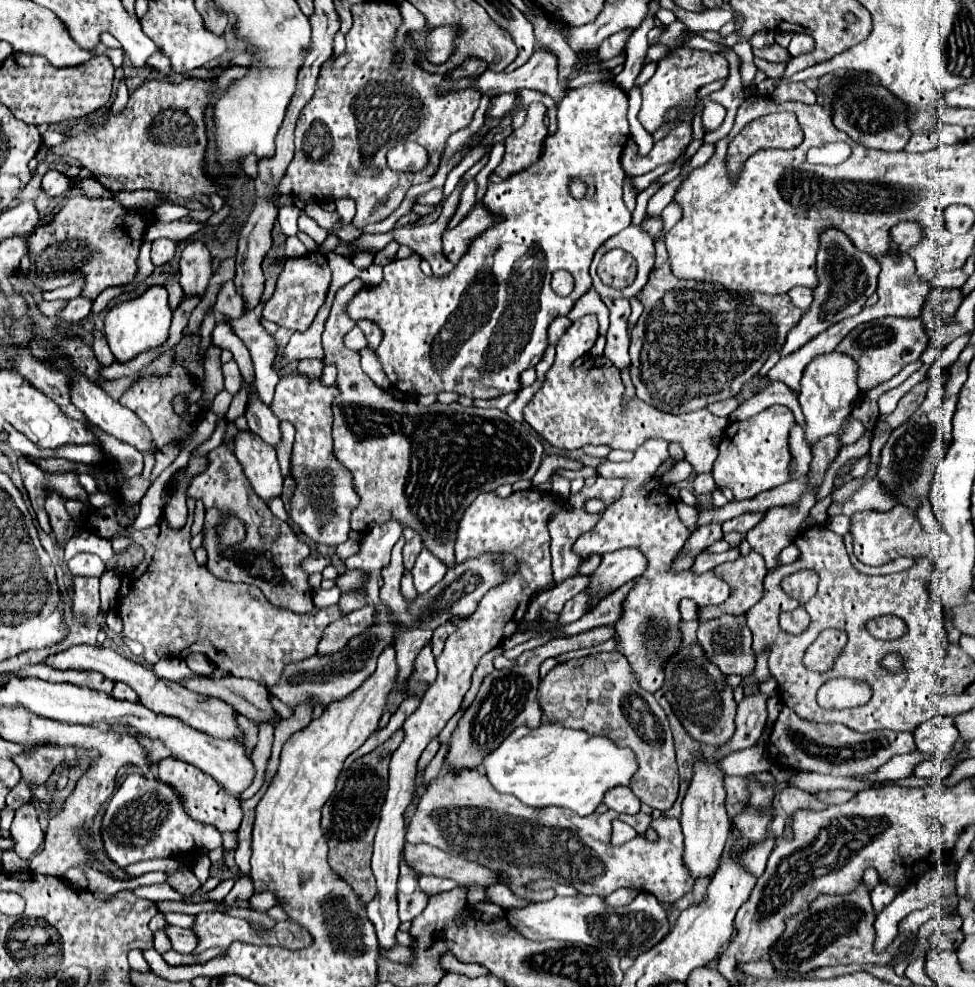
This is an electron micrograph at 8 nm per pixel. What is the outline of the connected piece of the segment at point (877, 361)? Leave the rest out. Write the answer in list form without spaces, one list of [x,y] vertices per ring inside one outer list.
[[[880,317],[868,323],[858,325],[844,337],[844,341],[836,347],[836,351],[848,353],[858,363],[858,385],[860,391],[868,391],[882,381],[894,377],[902,367],[920,359],[922,351],[928,345],[928,335],[922,327],[922,319],[906,319],[906,317]]]

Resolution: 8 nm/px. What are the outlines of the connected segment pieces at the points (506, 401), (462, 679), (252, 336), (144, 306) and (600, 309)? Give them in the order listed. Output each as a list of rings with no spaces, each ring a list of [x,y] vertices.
[[[508,393],[508,395],[500,395],[496,399],[476,399],[474,405],[478,407],[498,407],[498,409],[506,409],[514,399],[516,399],[518,393]]]
[[[526,489],[526,491],[514,491],[508,497],[498,497],[496,493],[480,493],[480,497],[474,499],[474,503],[466,509],[464,517],[458,525],[458,539],[456,539],[456,563],[464,563],[466,559],[480,557],[480,555],[512,555],[516,557],[516,571],[496,587],[492,587],[482,601],[478,603],[478,609],[466,617],[452,617],[452,623],[456,625],[456,631],[446,639],[442,655],[436,659],[438,667],[438,679],[424,695],[420,707],[404,721],[404,741],[400,747],[392,753],[390,759],[390,787],[386,793],[386,803],[380,813],[380,825],[374,841],[374,855],[372,855],[372,871],[376,877],[378,893],[368,903],[368,919],[376,925],[378,943],[384,951],[396,947],[396,933],[400,927],[398,917],[398,897],[396,897],[396,879],[398,879],[398,865],[400,865],[400,849],[404,847],[404,811],[410,805],[412,793],[414,793],[414,775],[416,775],[416,763],[422,755],[424,747],[430,743],[432,737],[436,737],[448,719],[460,709],[462,699],[466,691],[470,689],[470,677],[476,669],[476,663],[482,655],[492,651],[494,647],[502,645],[508,637],[512,637],[522,617],[528,609],[530,599],[538,591],[552,589],[552,557],[550,557],[550,533],[548,533],[548,521],[554,513],[566,511],[566,503],[552,495],[544,493],[540,489]]]
[[[262,301],[256,309],[248,311],[244,317],[230,319],[230,325],[232,325],[234,333],[240,335],[240,339],[244,341],[244,345],[248,347],[248,351],[252,355],[254,375],[256,375],[256,385],[258,385],[260,399],[264,399],[264,395],[272,395],[272,391],[274,391],[270,387],[276,385],[276,379],[272,383],[270,375],[276,377],[274,361],[278,357],[276,339],[262,325],[264,305],[266,305],[266,301]]]
[[[160,285],[148,287],[140,297],[122,301],[114,307],[110,307],[104,315],[104,335],[108,339],[108,345],[118,361],[128,361],[136,357],[138,353],[156,347],[166,341],[168,327],[172,319],[172,309],[168,305],[168,293]]]
[[[590,287],[578,301],[576,301],[576,305],[574,305],[574,309],[568,313],[568,319],[570,321],[574,321],[576,317],[582,317],[582,315],[586,315],[586,313],[594,313],[594,315],[598,315],[598,321],[600,321],[600,333],[602,335],[606,335],[606,329],[608,329],[608,307],[602,303],[602,299],[600,299],[600,295],[598,295],[598,291],[594,289],[594,287]]]

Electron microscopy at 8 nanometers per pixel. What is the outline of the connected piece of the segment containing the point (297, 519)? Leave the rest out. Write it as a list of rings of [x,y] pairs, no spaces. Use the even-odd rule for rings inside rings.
[[[292,371],[280,377],[270,407],[280,421],[286,419],[296,427],[290,459],[290,473],[296,489],[290,499],[290,519],[314,543],[324,545],[340,545],[348,539],[352,509],[360,505],[360,497],[354,491],[352,473],[348,473],[348,469],[334,455],[332,403],[338,395],[340,389],[336,383],[324,385],[320,379],[310,379],[298,371]]]

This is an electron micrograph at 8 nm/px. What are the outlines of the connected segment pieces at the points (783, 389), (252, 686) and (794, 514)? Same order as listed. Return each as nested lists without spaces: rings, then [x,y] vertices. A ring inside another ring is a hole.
[[[770,381],[758,395],[754,395],[752,399],[748,399],[746,403],[740,405],[740,409],[736,409],[732,415],[730,415],[730,421],[738,421],[738,419],[748,419],[752,415],[756,415],[758,411],[774,405],[774,403],[780,403],[780,405],[786,405],[788,409],[794,411],[794,417],[796,421],[800,423],[800,427],[804,429],[806,427],[806,419],[802,415],[802,409],[800,409],[800,403],[798,403],[798,393],[792,391],[786,383],[782,381]]]
[[[228,677],[218,683],[210,679],[190,679],[184,681],[184,685],[190,691],[198,691],[202,695],[214,695],[226,701],[228,705],[234,705],[236,711],[240,711],[254,723],[262,723],[274,717],[274,709],[268,701],[268,687],[262,681]]]
[[[810,493],[796,507],[770,509],[768,513],[764,513],[762,521],[746,533],[752,549],[764,557],[770,557],[770,569],[778,567],[776,555],[792,543],[794,535],[800,533],[800,525],[806,521],[808,511],[814,507],[814,503],[816,497]]]

